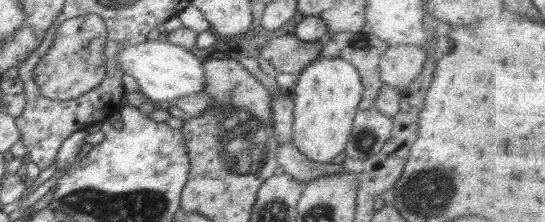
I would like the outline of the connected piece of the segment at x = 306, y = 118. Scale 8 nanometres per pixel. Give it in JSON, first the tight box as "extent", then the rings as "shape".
{"extent":[289,57,363,162],"shape":[[[338,57],[309,62],[289,92],[294,97],[291,144],[311,162],[330,162],[345,150],[363,92],[360,75],[353,64]]]}

